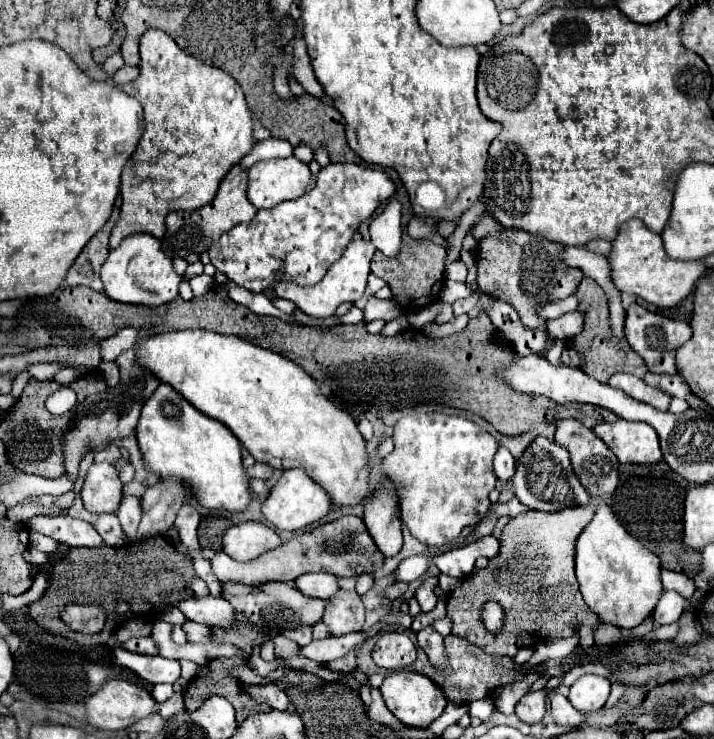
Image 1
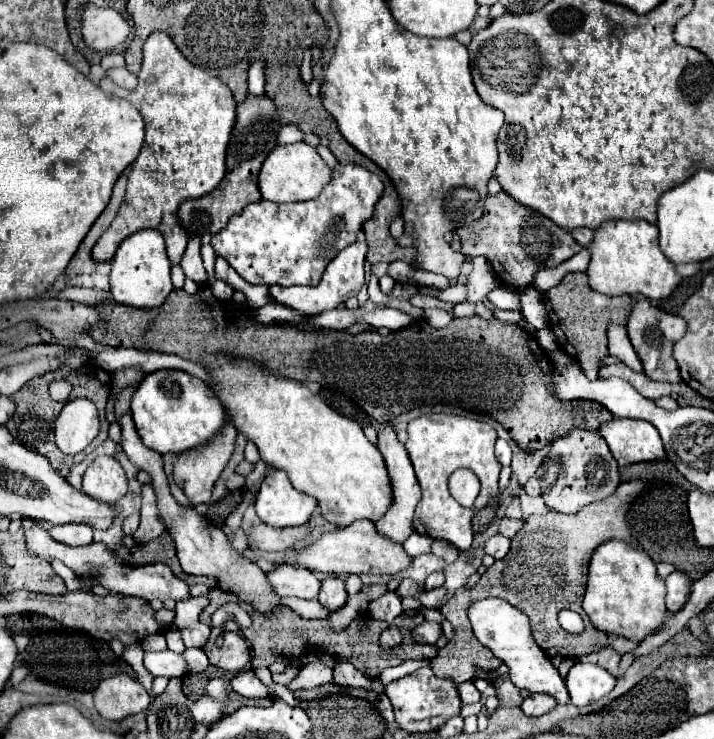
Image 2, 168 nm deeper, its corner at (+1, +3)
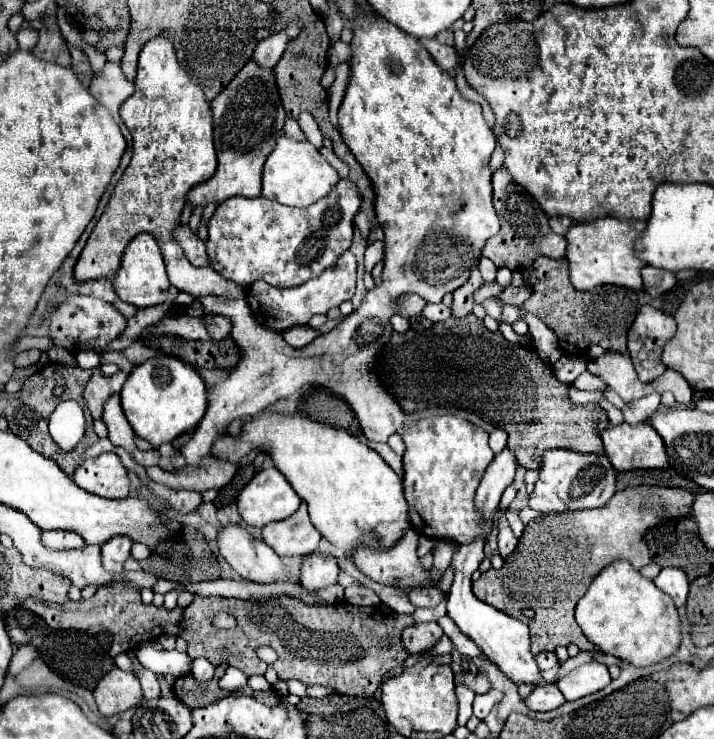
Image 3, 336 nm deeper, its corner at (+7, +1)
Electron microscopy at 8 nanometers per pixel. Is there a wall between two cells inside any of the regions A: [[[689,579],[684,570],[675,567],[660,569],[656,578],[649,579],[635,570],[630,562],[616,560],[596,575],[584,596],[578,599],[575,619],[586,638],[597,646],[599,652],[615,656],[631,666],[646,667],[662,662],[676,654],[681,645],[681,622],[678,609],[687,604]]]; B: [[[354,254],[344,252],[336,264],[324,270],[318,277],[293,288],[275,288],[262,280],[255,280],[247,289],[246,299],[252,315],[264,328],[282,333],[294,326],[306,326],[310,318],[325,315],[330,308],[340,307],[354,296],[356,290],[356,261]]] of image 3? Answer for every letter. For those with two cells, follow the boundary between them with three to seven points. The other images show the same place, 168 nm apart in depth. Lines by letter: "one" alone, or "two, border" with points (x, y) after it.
A: two, border (653, 579), (653, 582), (678, 607)
B: one

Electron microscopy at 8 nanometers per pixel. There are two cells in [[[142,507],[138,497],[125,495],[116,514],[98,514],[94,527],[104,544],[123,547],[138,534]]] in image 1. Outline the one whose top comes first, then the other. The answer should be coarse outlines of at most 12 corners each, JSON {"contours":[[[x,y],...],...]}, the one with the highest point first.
{"contours":[[[125,495],[116,516],[127,541],[138,534],[142,507],[138,497]],[[98,514],[94,527],[110,547],[128,542],[116,514]]]}

